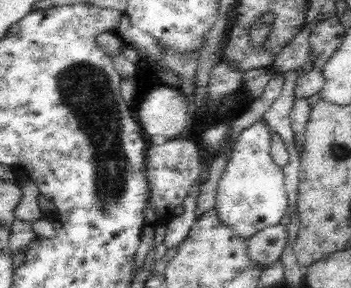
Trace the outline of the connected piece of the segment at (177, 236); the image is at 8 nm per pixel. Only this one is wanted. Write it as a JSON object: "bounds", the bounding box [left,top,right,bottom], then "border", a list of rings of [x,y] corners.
{"bounds":[163,185,201,249],"border":[[[193,185],[191,191],[183,201],[183,214],[179,215],[178,218],[171,219],[166,224],[166,234],[163,244],[167,246],[167,249],[177,248],[185,239],[191,229],[193,223],[197,217],[195,216],[195,210],[197,209],[197,200],[201,195],[200,185]]]}

